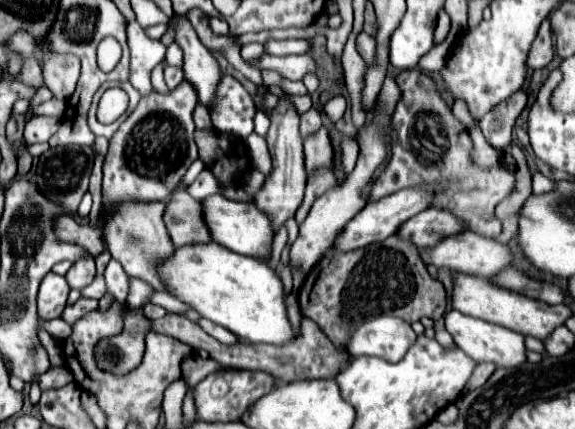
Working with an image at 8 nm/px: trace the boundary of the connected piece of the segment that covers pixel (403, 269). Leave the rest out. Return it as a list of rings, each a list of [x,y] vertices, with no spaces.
[[[391,235],[381,243],[367,245],[355,253],[339,253],[331,249],[319,265],[305,277],[299,291],[301,313],[315,321],[319,329],[339,343],[339,349],[347,351],[351,333],[369,317],[393,313],[407,323],[415,323],[421,317],[437,321],[445,313],[445,289],[441,281],[429,277],[423,261],[417,255],[417,247],[409,241]]]

